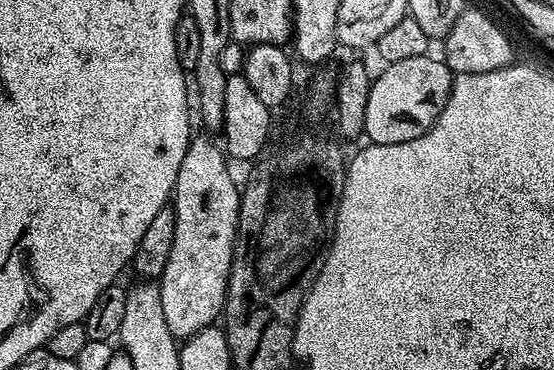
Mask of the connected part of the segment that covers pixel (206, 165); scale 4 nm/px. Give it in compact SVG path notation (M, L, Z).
M197 137L190 141L187 156L183 156L183 164L179 164L177 185L171 199L175 212L175 244L171 244L171 257L159 279L163 296L163 320L167 320L169 333L177 340L190 338L195 332L214 325L225 309L225 289L229 283L233 245L237 239L237 217L241 207L239 186L233 183L228 164L218 143L216 146L209 138Z

